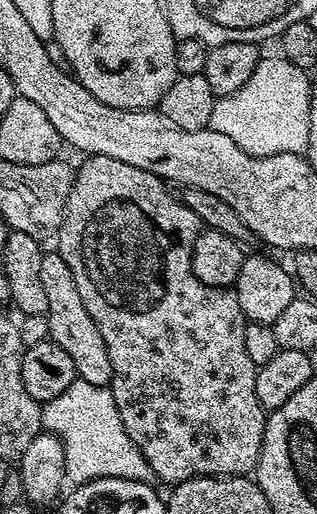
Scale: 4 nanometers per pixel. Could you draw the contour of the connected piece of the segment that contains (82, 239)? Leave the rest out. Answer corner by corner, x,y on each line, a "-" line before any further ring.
91,154
81,159
82,167
76,170
73,175
70,191
66,197
66,211
62,213
62,224
56,231
56,239
58,238
57,253
61,254
62,259
68,264
68,268
72,272
72,276
76,280
76,288
80,292
80,300
84,300
84,308
88,308
88,316
92,316
92,320
96,324
96,328
100,328
100,336
104,338
104,344
108,350
108,360
112,360
112,372
114,375
110,377
110,385
108,389
112,392
112,396
116,400
116,408
120,412
120,420
124,424
124,428
128,432
128,436
136,444
136,448
144,456
144,460
150,466
150,473
156,479
163,478
169,484
177,484
186,482
190,478
205,478
207,476
246,476
257,467
258,457
262,451
262,441
264,440
264,432
266,431
267,411
262,409
260,400
256,400
256,376
258,371
252,364
248,352
244,349
244,328
246,327
246,317
242,315
240,308
240,300
235,296
233,289
223,288
220,286
209,286
204,284
195,276
192,268
192,248
196,244
200,231
203,229
202,221
196,216
196,212
192,212
192,208
188,208
185,201
181,197
178,198
173,194
167,183
163,179
156,177
152,172
144,172
144,168
132,168
132,164
124,164
124,160
112,160
112,156
100,156
99,154

